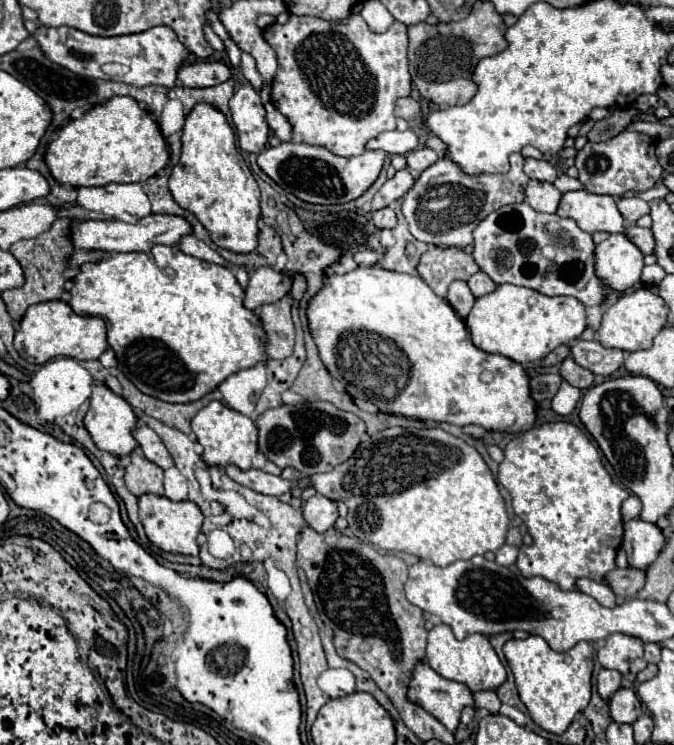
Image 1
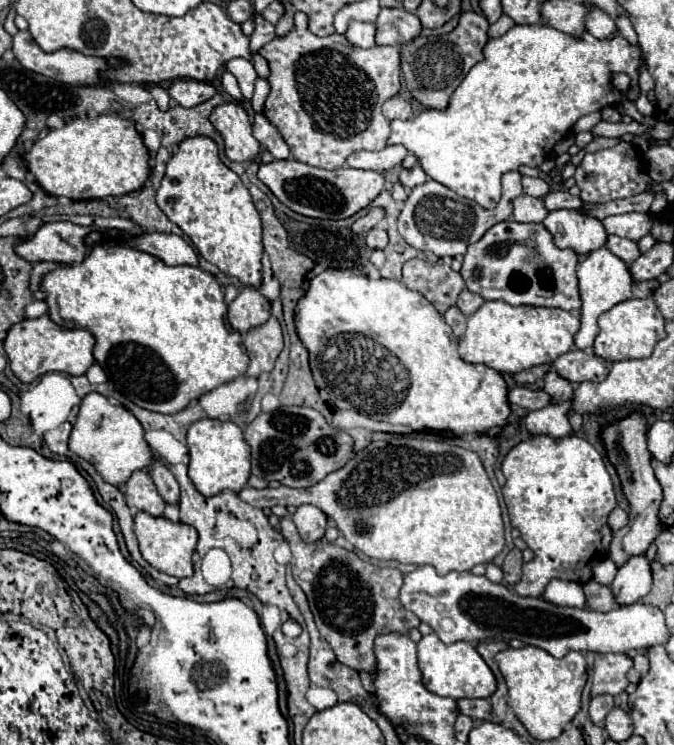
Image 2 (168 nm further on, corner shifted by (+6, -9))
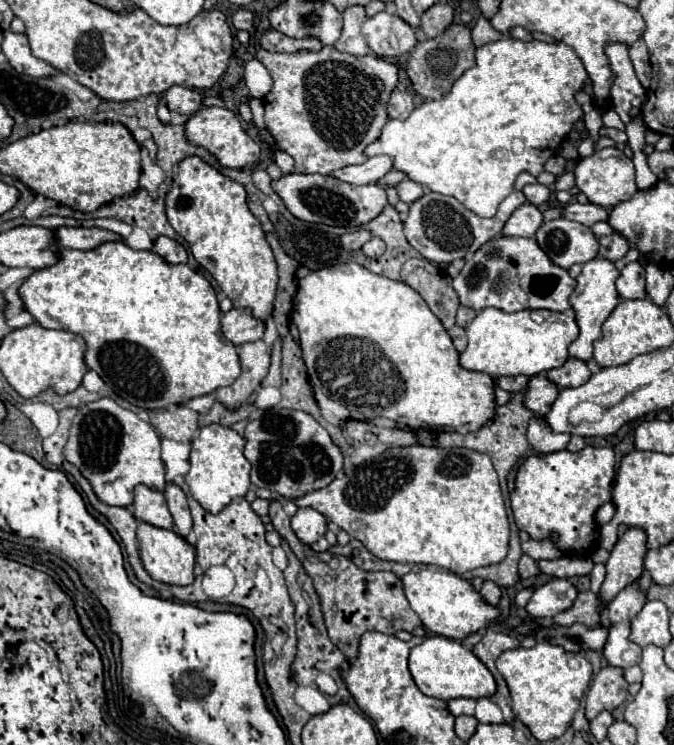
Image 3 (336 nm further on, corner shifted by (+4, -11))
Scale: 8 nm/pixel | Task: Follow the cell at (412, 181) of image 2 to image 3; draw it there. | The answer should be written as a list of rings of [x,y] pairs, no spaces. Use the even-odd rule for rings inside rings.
[[[403,178],[399,184],[397,184],[397,192],[399,192],[399,198],[407,204],[415,202],[417,198],[421,198],[425,194],[425,188],[421,184],[415,184],[415,180],[407,180]]]

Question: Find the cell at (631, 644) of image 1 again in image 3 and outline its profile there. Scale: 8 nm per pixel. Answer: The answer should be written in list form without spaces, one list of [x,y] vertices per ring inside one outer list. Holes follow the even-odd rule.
[[[603,666],[593,678],[585,700],[585,716],[593,720],[603,710],[613,710],[625,702],[629,694],[629,682],[623,676],[623,668]]]

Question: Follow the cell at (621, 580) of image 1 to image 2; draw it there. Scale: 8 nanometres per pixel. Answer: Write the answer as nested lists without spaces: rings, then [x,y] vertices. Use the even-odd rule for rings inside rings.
[[[589,580],[587,584],[583,584],[583,590],[585,590],[589,610],[609,612],[609,610],[617,608],[617,602],[615,602],[609,586],[603,586],[603,584],[597,584],[595,580]]]

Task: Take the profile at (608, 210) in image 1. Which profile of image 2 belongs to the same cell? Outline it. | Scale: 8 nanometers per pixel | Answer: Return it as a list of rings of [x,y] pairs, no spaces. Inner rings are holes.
[[[555,210],[543,220],[557,248],[571,248],[577,254],[591,254],[605,246],[607,232],[597,218],[589,218],[577,210]]]

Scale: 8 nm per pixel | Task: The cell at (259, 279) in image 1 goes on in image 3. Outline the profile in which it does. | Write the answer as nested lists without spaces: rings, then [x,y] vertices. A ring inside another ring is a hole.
[[[231,308],[221,316],[221,330],[227,340],[233,344],[245,344],[245,342],[255,342],[263,338],[265,332],[265,322],[251,316],[251,310],[245,308]]]

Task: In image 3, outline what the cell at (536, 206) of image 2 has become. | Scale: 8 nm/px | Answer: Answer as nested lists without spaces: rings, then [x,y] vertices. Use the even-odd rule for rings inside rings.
[[[521,204],[511,218],[507,220],[505,228],[501,230],[505,236],[535,236],[537,228],[543,224],[543,214],[535,204]]]

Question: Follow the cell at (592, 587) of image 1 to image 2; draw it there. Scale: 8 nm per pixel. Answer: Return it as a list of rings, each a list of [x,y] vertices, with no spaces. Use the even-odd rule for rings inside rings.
[[[553,578],[545,592],[541,594],[545,602],[551,602],[555,606],[571,606],[571,608],[585,608],[585,594],[581,584]]]

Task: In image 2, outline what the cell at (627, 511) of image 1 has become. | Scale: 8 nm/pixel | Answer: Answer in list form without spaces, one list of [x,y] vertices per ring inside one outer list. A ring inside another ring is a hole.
[[[615,508],[615,510],[609,514],[609,528],[611,528],[613,532],[617,532],[619,528],[623,528],[627,522],[629,522],[629,518],[627,518],[627,514],[625,514],[621,508]]]

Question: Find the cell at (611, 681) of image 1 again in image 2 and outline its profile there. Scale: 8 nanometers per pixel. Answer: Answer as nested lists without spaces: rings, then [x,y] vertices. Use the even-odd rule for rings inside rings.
[[[597,696],[591,700],[589,706],[589,718],[593,724],[601,724],[605,720],[605,716],[613,710],[613,696]]]

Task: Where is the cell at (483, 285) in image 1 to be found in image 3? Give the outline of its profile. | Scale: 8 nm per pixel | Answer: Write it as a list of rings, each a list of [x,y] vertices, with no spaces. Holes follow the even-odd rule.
[[[461,306],[459,308],[459,312],[457,312],[457,324],[459,326],[463,326],[463,328],[467,328],[469,324],[471,324],[471,320],[475,318],[475,310],[473,308],[467,308],[467,306]]]

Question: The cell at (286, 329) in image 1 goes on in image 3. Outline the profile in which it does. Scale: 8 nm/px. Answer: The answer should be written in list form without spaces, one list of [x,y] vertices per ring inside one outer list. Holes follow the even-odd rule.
[[[263,340],[241,344],[237,346],[237,352],[241,358],[241,376],[231,386],[217,390],[217,400],[229,408],[235,408],[249,398],[249,394],[267,376],[271,364],[271,352]]]

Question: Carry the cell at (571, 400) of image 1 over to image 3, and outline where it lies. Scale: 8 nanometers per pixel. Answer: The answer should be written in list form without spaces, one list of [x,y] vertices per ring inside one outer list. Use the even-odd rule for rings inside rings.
[[[533,416],[527,426],[527,440],[535,452],[549,454],[549,452],[565,450],[571,436],[551,432],[551,428],[547,428],[547,420],[543,420],[541,416]]]

